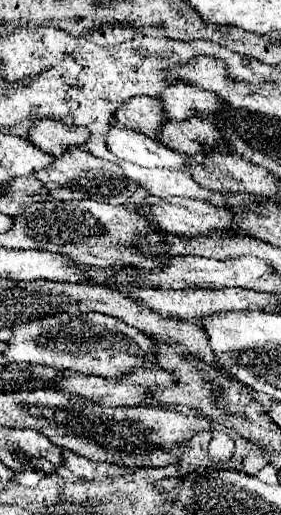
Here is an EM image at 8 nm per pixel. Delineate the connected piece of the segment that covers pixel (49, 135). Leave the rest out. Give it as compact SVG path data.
M38 121L30 129L30 139L36 147L48 151L50 155L64 155L72 147L82 147L90 137L88 127L66 125L62 121Z

